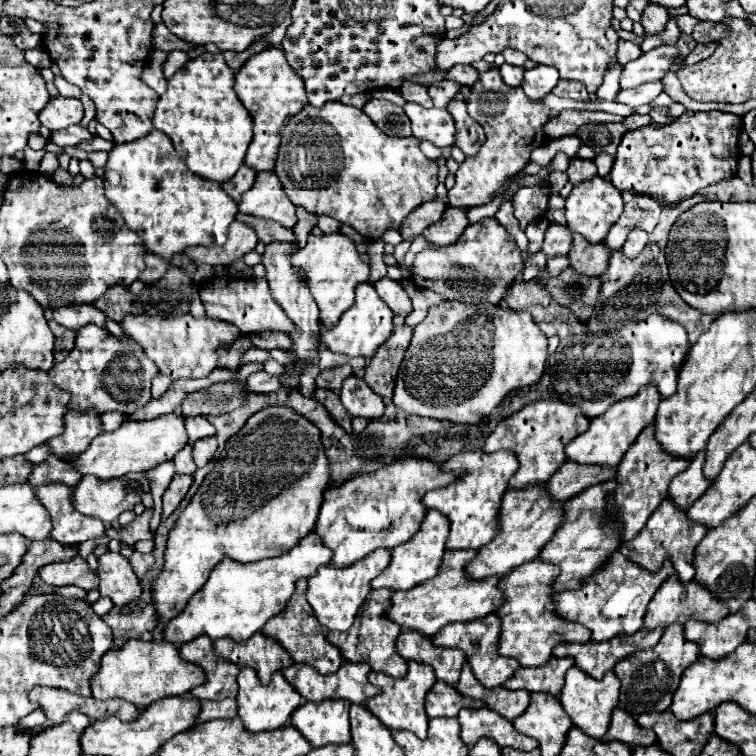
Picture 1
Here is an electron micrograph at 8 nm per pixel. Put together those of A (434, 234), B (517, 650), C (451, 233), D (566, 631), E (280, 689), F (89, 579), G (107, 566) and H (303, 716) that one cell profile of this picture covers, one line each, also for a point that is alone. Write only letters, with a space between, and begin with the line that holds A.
A C
B D
E
F
G
H

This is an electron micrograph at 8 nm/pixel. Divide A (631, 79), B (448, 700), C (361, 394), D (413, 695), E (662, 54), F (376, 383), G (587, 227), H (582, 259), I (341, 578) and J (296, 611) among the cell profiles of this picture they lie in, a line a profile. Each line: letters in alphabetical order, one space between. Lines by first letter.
A E
B
C
D
F
G
H
I
J

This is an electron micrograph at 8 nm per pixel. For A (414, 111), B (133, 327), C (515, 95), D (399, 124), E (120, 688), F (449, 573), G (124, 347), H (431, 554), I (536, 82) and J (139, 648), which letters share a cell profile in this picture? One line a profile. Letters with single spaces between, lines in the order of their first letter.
A
B
C
D
E J
F
G
H
I

